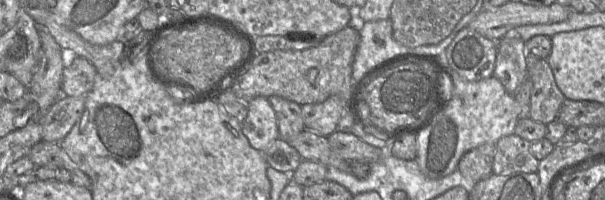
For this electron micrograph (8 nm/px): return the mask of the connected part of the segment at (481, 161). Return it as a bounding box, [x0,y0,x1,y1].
[457,144,495,183]

